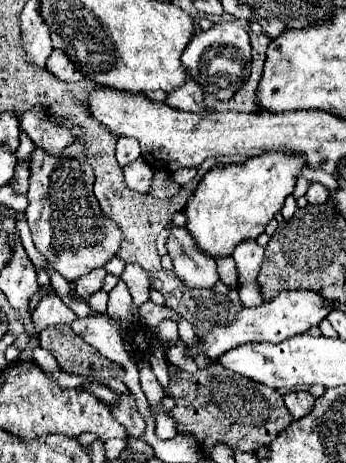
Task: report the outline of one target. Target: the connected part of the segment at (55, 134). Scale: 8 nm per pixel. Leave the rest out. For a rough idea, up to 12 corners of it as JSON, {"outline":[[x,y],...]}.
{"outline":[[27,111],[21,129],[35,147],[59,155],[73,143],[69,129]]}

